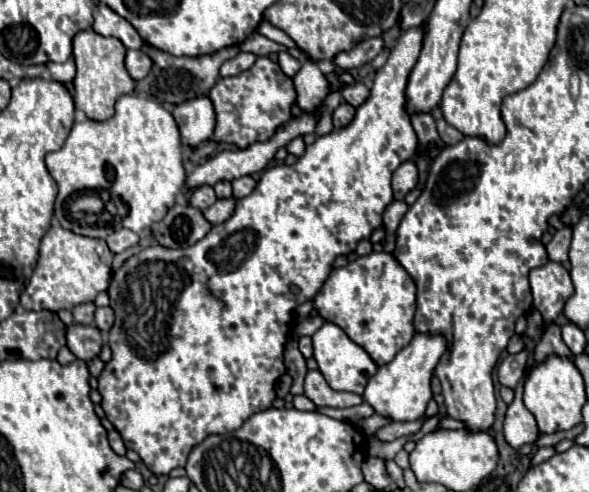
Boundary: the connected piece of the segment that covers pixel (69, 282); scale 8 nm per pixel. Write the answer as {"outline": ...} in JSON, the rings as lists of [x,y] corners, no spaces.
{"outline":[[[53,224],[49,228],[49,232],[45,234],[45,238],[41,240],[41,252],[39,252],[39,262],[35,266],[35,272],[29,280],[29,286],[25,288],[25,296],[21,296],[21,306],[27,310],[71,310],[77,304],[85,304],[85,302],[93,302],[95,296],[99,292],[105,292],[109,286],[109,278],[111,278],[111,262],[113,262],[113,254],[107,248],[107,244],[103,240],[97,238],[85,238],[85,236],[77,236],[65,228],[61,228],[59,224]]]}

